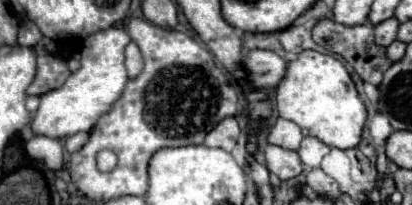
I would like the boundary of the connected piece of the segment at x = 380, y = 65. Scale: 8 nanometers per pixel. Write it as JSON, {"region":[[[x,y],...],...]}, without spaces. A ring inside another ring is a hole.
{"region":[[[321,19],[315,27],[313,27],[313,41],[317,45],[321,45],[327,53],[335,53],[341,55],[357,73],[363,81],[379,85],[383,81],[383,73],[387,71],[387,67],[391,67],[391,61],[387,59],[387,53],[383,47],[375,45],[375,37],[373,37],[373,25],[355,25],[355,27],[345,27],[335,23],[333,19]]]}

